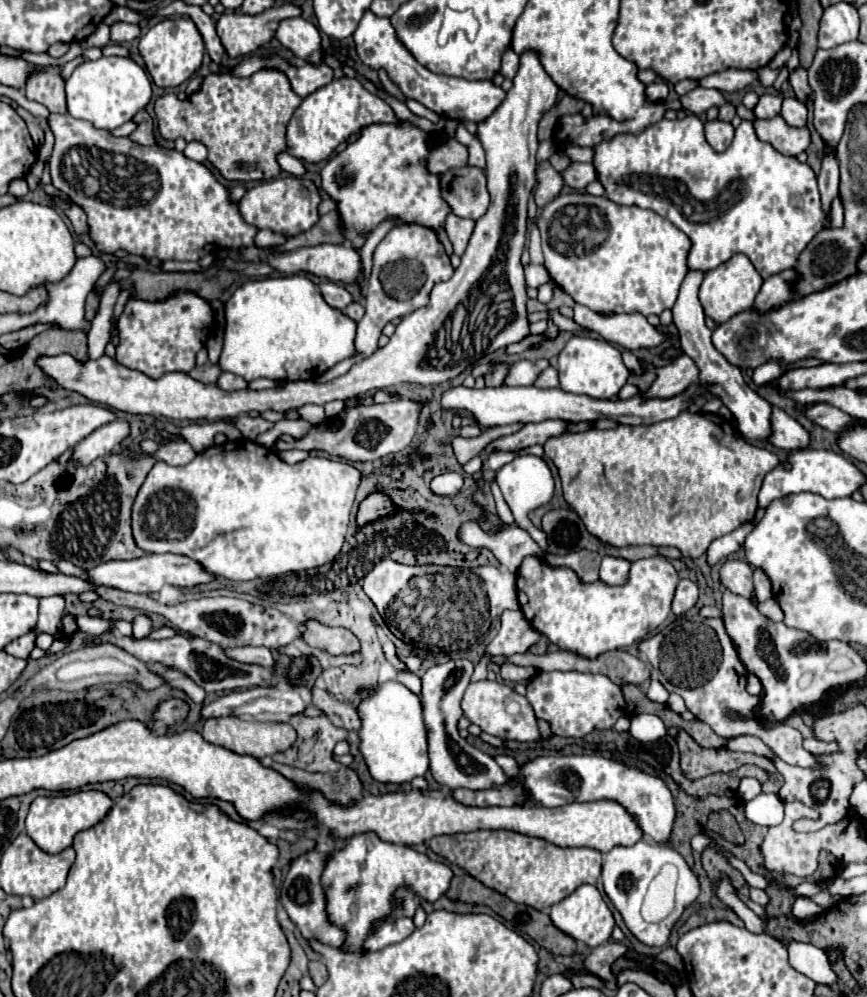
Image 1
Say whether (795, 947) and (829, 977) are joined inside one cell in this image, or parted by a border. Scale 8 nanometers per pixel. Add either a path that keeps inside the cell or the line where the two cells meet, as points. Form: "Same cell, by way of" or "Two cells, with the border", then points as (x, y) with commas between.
Same cell, by way of (815, 959)

